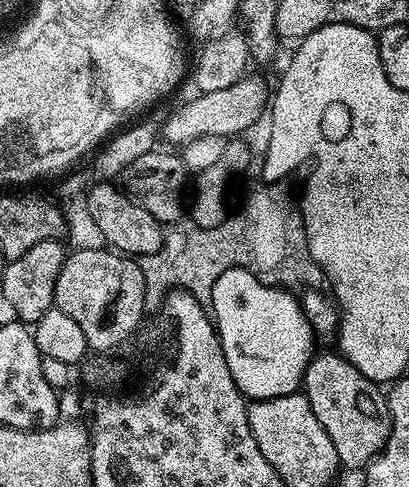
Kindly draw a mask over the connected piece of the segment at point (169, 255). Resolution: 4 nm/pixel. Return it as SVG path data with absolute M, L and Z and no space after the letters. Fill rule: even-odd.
M246 188L243 195L245 202L238 209L236 206L219 227L199 229L191 219L174 221L164 230L161 249L140 258L146 310L160 310L166 295L175 289L185 289L199 304L208 306L213 300L215 279L232 269L243 269L262 279L273 279L278 272L278 286L305 285L301 287L306 290L321 290L321 274L303 248L305 224L297 221L293 205L281 193L269 193L269 189Z

